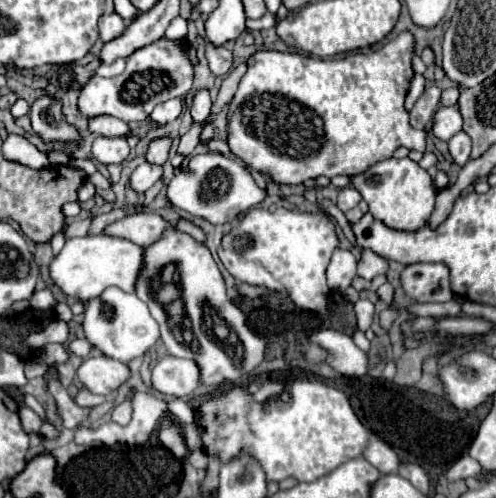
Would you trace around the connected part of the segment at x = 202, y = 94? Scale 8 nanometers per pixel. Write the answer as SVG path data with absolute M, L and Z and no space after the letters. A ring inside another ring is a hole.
M200 90L194 94L192 98L192 106L190 106L190 114L192 114L192 120L196 124L208 120L210 116L210 108L212 108L212 102L210 102L210 94L208 90Z

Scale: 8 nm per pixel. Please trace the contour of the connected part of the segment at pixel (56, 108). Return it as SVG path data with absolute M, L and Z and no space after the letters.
M46 94L40 96L30 108L30 120L32 120L34 132L42 138L42 142L82 146L80 132L72 124L68 124L62 116L60 100L54 100Z

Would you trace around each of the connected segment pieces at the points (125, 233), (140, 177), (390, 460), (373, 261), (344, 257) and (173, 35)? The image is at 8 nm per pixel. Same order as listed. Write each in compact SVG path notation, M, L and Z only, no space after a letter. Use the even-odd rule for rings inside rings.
M140 212L140 214L132 214L132 216L126 216L126 218L110 224L106 232L110 236L126 238L140 246L150 246L150 242L156 242L158 238L162 238L162 234L170 228L172 228L172 224L166 218L162 218L160 214Z
M142 162L130 176L130 188L134 192L146 192L158 178L162 176L162 168L160 166L154 166L154 164L148 164L148 162Z
M372 436L368 442L368 448L364 450L364 458L380 472L380 474L398 474L398 466L400 460L394 454L394 450L390 450L390 446L386 442L382 442L378 436Z
M364 250L362 260L358 262L358 276L360 276L360 278L364 278L364 280L370 282L374 276L386 274L386 270L388 270L386 258L374 254L372 250Z
M336 248L328 266L328 288L334 292L344 292L356 276L356 258L350 250Z
M178 16L178 18L174 18L172 22L170 22L170 26L168 26L168 30L166 30L166 38L170 38L170 40L176 40L176 38L182 38L184 34L186 34L186 20L182 18L182 16Z

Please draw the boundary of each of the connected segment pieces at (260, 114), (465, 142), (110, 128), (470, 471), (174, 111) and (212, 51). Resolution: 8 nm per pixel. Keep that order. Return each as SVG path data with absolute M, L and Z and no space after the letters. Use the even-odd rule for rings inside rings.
M400 32L396 38L392 38L388 44L384 44L380 50L370 52L370 54L346 54L344 58L332 58L332 60L322 60L322 58L312 58L312 56L302 56L294 52L256 52L248 58L248 70L244 78L240 80L238 92L234 94L230 102L230 112L228 112L228 146L230 150L242 158L248 166L268 172L274 182L278 184L302 184L306 180L314 180L318 176L334 178L334 176L354 176L362 174L362 170L368 170L374 166L374 162L382 162L386 158L392 158L394 150L398 146L406 146L408 150L418 150L424 152L426 148L426 132L424 130L414 130L408 122L408 112L404 110L404 98L410 86L410 80L414 76L412 70L412 58L414 58L414 34L412 32Z
M458 132L450 142L448 142L448 148L450 148L450 156L454 158L454 162L458 166L464 166L470 158L470 136L466 132Z
M96 116L88 120L90 130L96 132L98 136L108 136L108 138L126 138L130 136L130 126L128 122L122 122L120 118L112 116Z
M462 456L458 462L454 462L454 466L450 466L450 470L446 472L446 480L448 482L458 482L458 480L466 480L470 476L478 476L480 474L480 464L470 458L470 456Z
M172 98L172 100L166 100L162 104L158 104L154 108L154 112L150 114L150 118L156 122L156 124L168 124L168 122L174 122L178 116L182 114L182 102L180 98Z
M204 42L204 50L206 50L206 58L208 58L212 74L224 76L232 70L232 52L228 48L224 48L224 46L216 48L216 46Z

